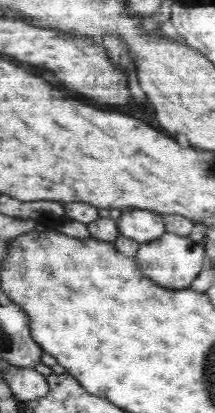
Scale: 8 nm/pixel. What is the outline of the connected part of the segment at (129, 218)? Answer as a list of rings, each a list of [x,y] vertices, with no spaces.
[[[149,208],[123,209],[122,214],[115,221],[120,235],[133,238],[140,243],[158,238],[165,231],[162,215]]]

